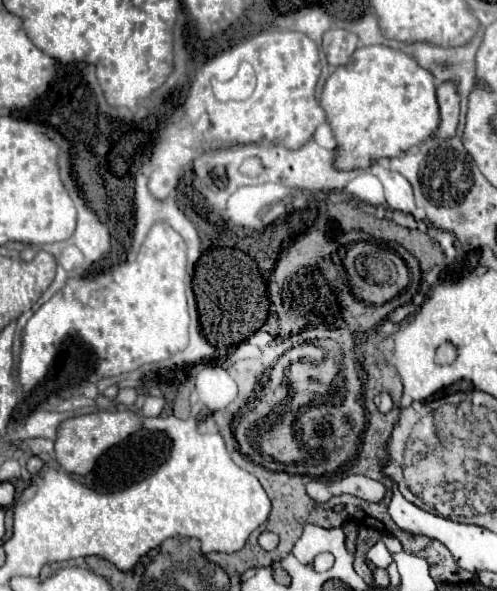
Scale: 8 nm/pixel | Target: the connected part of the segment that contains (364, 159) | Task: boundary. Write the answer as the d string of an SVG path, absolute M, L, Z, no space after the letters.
M389 46L357 48L351 62L347 66L335 68L335 72L327 78L321 94L321 106L327 114L327 120L339 144L337 158L335 158L335 166L339 170L367 168L375 158L393 158L399 154L399 150L405 152L425 142L441 122L437 112L435 76L427 68L419 66L413 56Z

